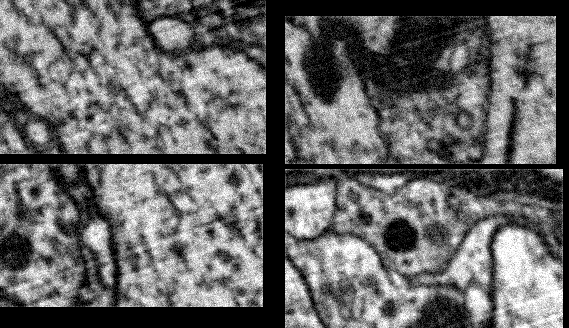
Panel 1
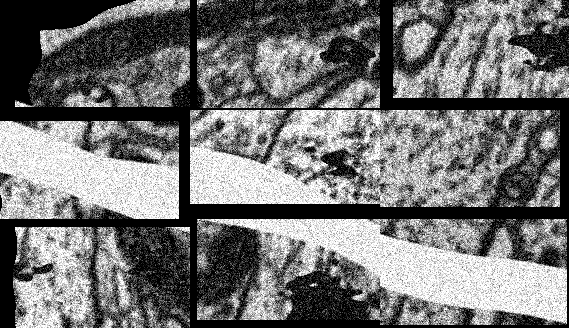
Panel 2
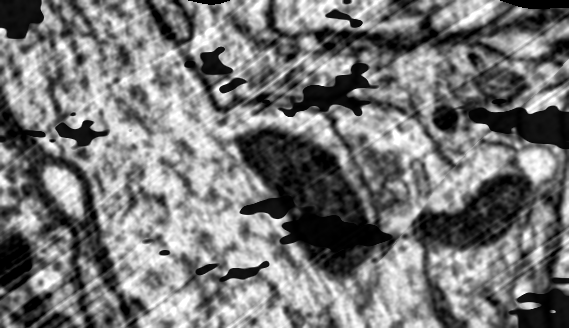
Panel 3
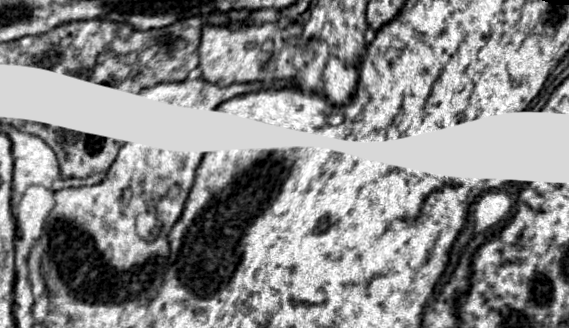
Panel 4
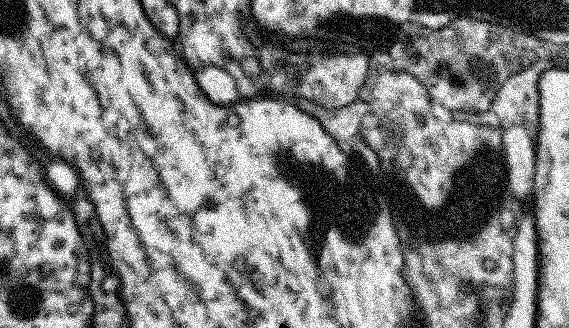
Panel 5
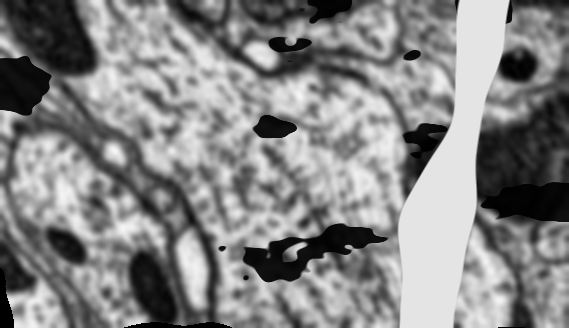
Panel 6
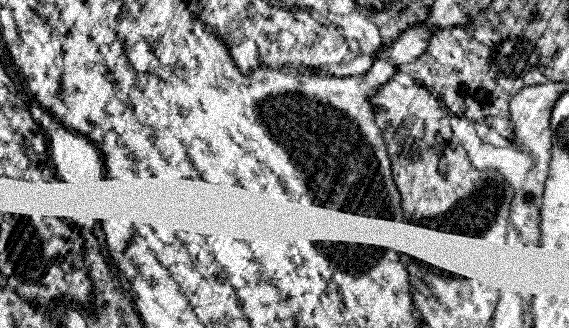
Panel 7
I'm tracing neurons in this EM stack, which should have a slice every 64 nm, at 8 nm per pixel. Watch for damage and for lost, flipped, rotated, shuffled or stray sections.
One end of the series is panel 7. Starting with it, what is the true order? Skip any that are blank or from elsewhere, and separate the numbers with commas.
7, 3, 4, 5, 1, 2, 6

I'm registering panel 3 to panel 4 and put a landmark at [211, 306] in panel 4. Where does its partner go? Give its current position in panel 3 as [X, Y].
[336, 283]

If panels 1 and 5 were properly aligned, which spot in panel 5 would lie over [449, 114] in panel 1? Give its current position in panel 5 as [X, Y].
[476, 259]

